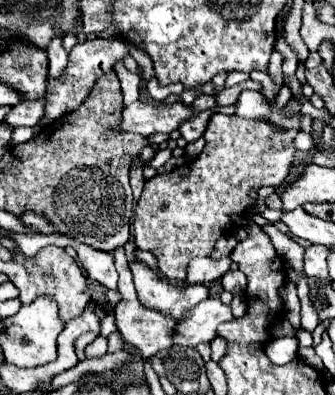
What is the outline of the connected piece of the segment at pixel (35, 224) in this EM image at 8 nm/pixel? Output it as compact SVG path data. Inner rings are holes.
M25 212L25 214L19 216L19 220L21 220L27 228L31 228L35 234L37 234L37 232L39 232L39 234L53 234L53 232L57 232L55 226L51 226L51 222L49 222L45 216L37 214L37 212Z

